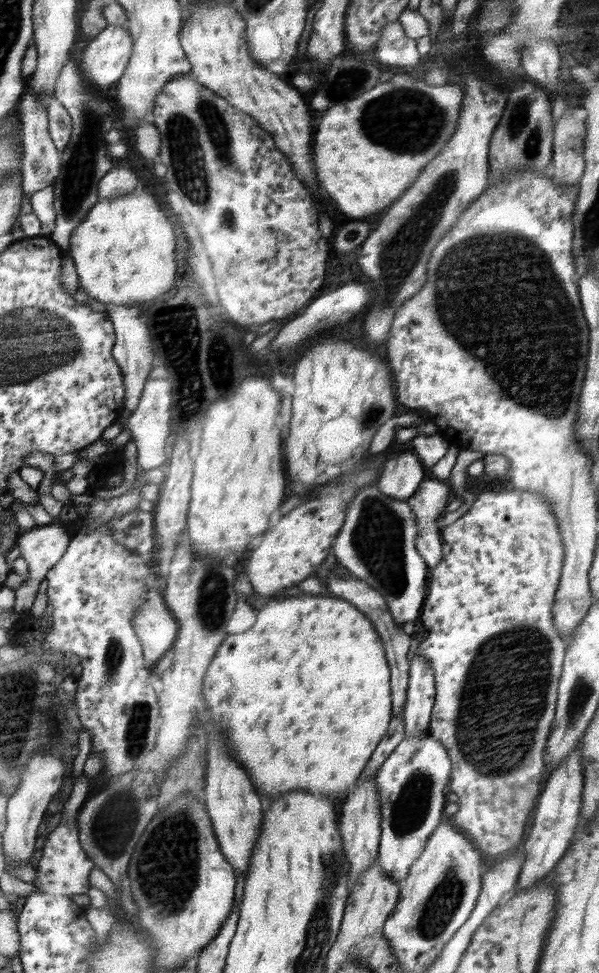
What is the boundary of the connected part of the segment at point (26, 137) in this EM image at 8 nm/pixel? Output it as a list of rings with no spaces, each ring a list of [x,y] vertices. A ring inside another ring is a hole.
[[[31,92],[24,94],[23,100],[20,101],[17,114],[21,122],[22,130],[22,174],[23,174],[23,196],[30,199],[31,196],[48,186],[57,179],[61,167],[61,152],[58,152],[56,145],[52,142],[49,135],[49,118],[45,104],[37,94]]]

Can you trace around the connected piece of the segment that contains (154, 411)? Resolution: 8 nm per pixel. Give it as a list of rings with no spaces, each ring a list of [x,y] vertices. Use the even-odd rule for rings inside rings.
[[[147,379],[136,411],[128,418],[131,438],[138,448],[139,470],[158,468],[166,462],[167,440],[170,432],[170,408],[172,406],[172,384],[168,379]]]

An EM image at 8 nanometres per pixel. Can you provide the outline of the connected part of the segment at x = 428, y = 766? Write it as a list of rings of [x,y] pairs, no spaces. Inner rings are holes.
[[[428,732],[423,736],[405,736],[375,774],[381,810],[377,860],[388,877],[398,884],[408,878],[408,871],[444,820],[446,786],[453,765],[443,743]]]

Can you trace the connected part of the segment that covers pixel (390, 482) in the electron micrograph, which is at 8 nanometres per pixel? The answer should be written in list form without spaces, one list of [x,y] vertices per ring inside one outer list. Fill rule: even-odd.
[[[402,448],[381,469],[377,486],[384,494],[398,500],[412,497],[419,490],[418,484],[424,480],[425,468],[420,460]]]

